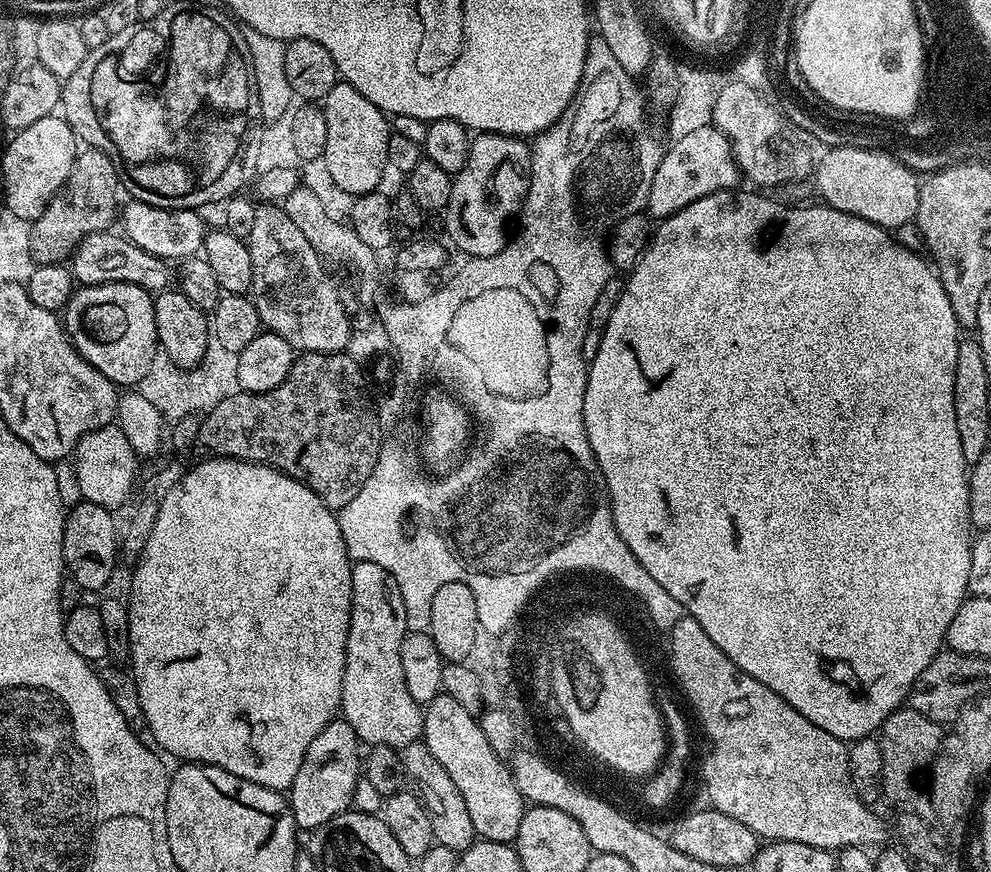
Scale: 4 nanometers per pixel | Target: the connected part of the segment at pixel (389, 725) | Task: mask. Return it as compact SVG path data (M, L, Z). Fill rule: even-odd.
M355 561L352 566L352 613L350 614L350 630L346 642L344 655L344 677L342 678L342 698L340 699L340 712L342 719L354 730L354 734L365 745L381 744L402 750L408 744L417 743L424 734L424 708L414 698L410 698L410 690L406 690L406 674L402 674L402 642L409 633L406 626L406 602L402 602L402 590L398 590L398 582L382 566L374 566L374 562Z

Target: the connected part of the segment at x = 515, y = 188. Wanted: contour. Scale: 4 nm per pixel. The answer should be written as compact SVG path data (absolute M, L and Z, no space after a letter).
M481 132L473 139L470 154L466 158L466 166L462 166L462 170L455 173L450 202L442 213L444 228L448 231L449 238L465 252L463 254L465 257L493 256L504 249L510 239L508 223L511 220L513 223L520 209L524 207L531 175L532 154L529 145L521 137Z

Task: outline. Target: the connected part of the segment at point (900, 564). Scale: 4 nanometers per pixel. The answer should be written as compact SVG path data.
M725 190L725 191L722 191L722 192L715 192L715 193L714 193L714 194L706 194L706 198L698 198L698 202L690 202L690 206L686 206L686 207L685 207L685 208L683 208L683 209L682 209L682 210L678 210L678 214L674 214L674 215L673 215L673 216L667 216L667 217L666 217L666 219L664 219L664 220L661 220L661 221L659 221L659 224L658 224L658 227L660 227L660 229L658 229L658 230L657 230L657 232L656 232L656 229L655 229L655 231L653 231L653 232L652 232L652 233L651 233L651 236L650 236L650 239L649 239L649 242L648 242L648 247L647 247L647 248L645 248L645 249L644 249L644 253L642 253L642 254L641 254L641 256L640 256L640 260L639 260L639 261L638 261L638 263L637 263L637 264L635 264L635 266L634 266L634 267L632 267L632 270L631 270L631 272L629 272L629 273L627 273L627 276L626 276L626 279L625 279L625 280L624 280L624 281L623 281L623 292L622 292L622 294L621 294L621 296L620 296L620 297L619 297L619 298L618 298L618 300L617 300L617 305L616 305L616 306L614 306L614 310L613 310L613 313L612 313L612 314L611 314L611 315L610 315L610 318L609 318L609 321L608 321L608 322L606 322L606 324L605 324L605 326L604 326L604 329L603 329L603 331L601 331L601 332L600 332L600 333L599 333L599 336L598 336L598 338L600 338L600 345L598 345L598 346L597 346L597 348L596 348L596 353L594 353L594 354L593 354L593 356L592 356L592 353L591 353L591 356L590 356L590 363L589 363L589 364L588 364L588 381L587 381L587 382L586 382L586 394L585 394L585 395L584 395L584 405L583 405L583 406L582 406L582 418L583 418L583 419L584 419L584 425L585 425L585 426L586 426L586 438L587 438L587 439L588 439L588 441L589 441L589 442L590 442L590 450L594 450L594 458L595 458L595 459L596 459L596 461L597 461L597 462L598 462L598 466L599 466L599 467L600 467L600 473L602 473L602 475L603 475L603 476L604 476L604 484L605 484L605 486L607 486L607 487L608 487L608 500L609 500L609 501L610 501L610 503L611 503L611 504L612 504L612 518L613 518L613 526L614 526L614 527L615 527L615 528L616 528L616 529L617 529L617 530L618 530L618 534L619 534L619 535L620 535L620 537L621 537L621 538L622 538L622 542L626 542L626 546L630 546L630 554L634 554L634 558L638 558L638 562L642 562L642 566L646 566L646 574L650 574L650 578L654 578L654 582L658 582L658 586L662 586L662 590L666 590L666 594L671 594L671 596L673 596L673 597L674 597L674 598L678 598L678 602L679 602L679 603L680 603L680 605L681 605L681 606L682 606L682 607L683 607L683 608L684 608L684 611L685 611L685 613L687 613L687 615L688 615L688 616L689 616L689 617L692 617L692 618L693 618L693 619L695 619L695 620L696 620L696 621L697 621L697 622L698 622L698 626L702 626L702 627L703 627L703 628L707 628L707 629L708 629L708 633L709 633L709 634L710 634L710 638L711 638L711 640L712 640L712 641L713 641L713 642L714 642L714 646L718 646L718 647L719 647L719 648L721 648L721 649L722 649L722 650L723 650L723 652L725 652L725 653L726 653L726 654L727 654L727 656L728 656L728 657L729 657L729 658L731 658L731 660L732 660L732 661L734 661L734 663L736 663L736 664L737 664L737 665L738 665L738 667L740 667L740 668L741 668L741 669L742 669L742 670L746 670L746 674L750 674L750 675L751 675L751 676L753 676L753 677L754 677L754 678L758 678L758 682L762 682L762 683L763 683L763 684L766 684L766 685L768 685L768 686L770 686L770 688L771 688L771 689L772 689L772 690L774 690L774 694L778 694L778 695L779 695L779 696L781 696L781 698L782 698L782 699L784 699L784 700L785 700L785 701L786 701L786 703L788 703L788 704L789 704L789 705L790 705L790 706L794 706L794 710L798 710L798 714L802 714L802 718L806 718L806 719L807 719L807 720L808 720L808 721L809 721L809 722L811 722L811 723L812 723L812 724L813 724L813 725L814 725L814 726L818 726L818 727L819 727L819 728L821 728L821 729L822 729L822 730L826 730L826 734L834 734L834 738L838 738L838 739L839 739L839 740L842 740L842 741L845 741L845 742L855 742L855 741L858 741L858 740L863 740L863 739L865 739L865 737L866 737L866 735L868 735L868 728L872 728L872 723L873 723L873 722L879 722L879 721L880 721L880 720L881 720L881 719L883 719L883 720L886 720L886 718L890 718L890 714L891 714L891 713L892 713L892 712L894 712L894 711L896 711L896 709L897 709L897 708L899 708L899 707L901 707L901 705L903 705L903 704L904 704L904 703L905 703L905 701L907 701L907 698L908 698L908 692L909 692L909 691L910 691L910 689L912 689L912 687L913 687L913 686L914 686L914 682L915 682L915 681L916 681L916 679L917 679L917 678L918 678L918 674L922 674L922 670L926 670L926 666L930 666L930 662L931 662L931 660L932 660L932 659L933 659L933 658L934 658L934 657L936 657L936 656L938 656L938 655L940 655L940 653L941 653L941 651L942 651L942 649L943 649L943 648L944 648L944 647L945 647L945 644L946 644L946 637L947 637L947 634L948 634L948 627L949 627L949 626L950 626L950 622L954 622L954 614L958 614L958 610L959 610L959 609L960 609L960 608L961 608L961 606L962 606L962 605L963 605L963 604L964 604L964 601L965 601L965 599L966 599L966 597L967 597L967 596L968 596L968 595L969 595L969 590L968 590L968 583L969 583L969 582L970 582L970 562L971 562L971 561L972 561L972 542L973 542L973 539L974 539L974 529L973 529L973 527L972 527L972 519L971 519L971 518L970 518L970 498L969 498L969 497L968 497L968 474L969 474L969 471L970 471L970 466L969 466L969 465L968 465L968 464L967 464L967 463L966 463L966 461L965 461L965 460L964 460L964 455L963 455L963 454L962 454L962 441L960 441L960 439L959 439L959 438L958 438L958 422L954 422L954 370L955 370L955 369L956 369L956 363L957 363L957 362L958 362L958 346L959 346L959 345L960 345L960 342L961 342L961 339L962 339L962 329L961 329L961 327L960 327L960 324L959 324L959 323L958 323L958 322L957 322L957 320L956 320L956 319L955 319L955 318L954 318L954 306L950 306L950 298L946 298L946 290L945 290L945 289L944 289L944 287L943 287L943 286L942 286L942 282L941 282L941 281L940 281L940 277L939 277L939 276L937 276L937 275L936 275L936 270L935 270L935 267L933 267L933 265L932 265L932 264L931 264L931 263L929 263L929 261L928 261L928 260L927 260L927 259L925 259L925 257L924 257L924 256L923 256L923 255L921 255L921 256L922 256L922 257L920 257L920 256L919 256L919 254L918 254L918 253L916 253L916 252L911 252L911 250L910 250L910 249L908 249L908 248L907 248L907 246L906 246L906 245L904 245L904 244L899 244L899 242L898 242L898 241L896 241L896 240L895 240L895 238L894 238L894 237L892 237L892 236L895 236L895 235L893 235L893 233L892 233L892 232L891 232L891 231L889 231L889 229L886 229L886 228L880 228L880 227L879 227L879 226L877 226L877 225L876 225L876 224L875 224L875 223L874 223L874 222L866 222L866 221L865 221L865 220L863 220L863 219L862 219L862 218L858 218L858 217L857 217L857 216L855 216L855 215L854 215L854 214L846 214L846 213L845 213L845 212L843 212L843 211L842 211L842 210L834 210L834 209L833 209L833 208L830 208L830 207L827 207L827 206L819 206L819 207L820 207L820 208L791 208L791 206L790 206L790 205L788 205L788 204L779 204L779 202L778 202L778 201L776 201L776 200L771 200L771 198L770 198L770 197L768 197L768 196L771 196L771 195L768 195L768 194L761 194L761 193L760 193L760 192L759 192L759 191L756 191L756 190L748 190L748 191L752 191L752 192L740 192L740 191L741 191L741 190Z

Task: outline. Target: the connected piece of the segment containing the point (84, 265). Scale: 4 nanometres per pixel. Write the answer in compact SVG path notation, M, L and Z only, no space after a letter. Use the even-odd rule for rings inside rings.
M109 230L90 234L76 247L70 257L70 267L77 285L133 284L153 294L173 287L174 268L169 261L134 246L134 242L130 242L127 236L123 234L115 236L114 233L115 231Z

